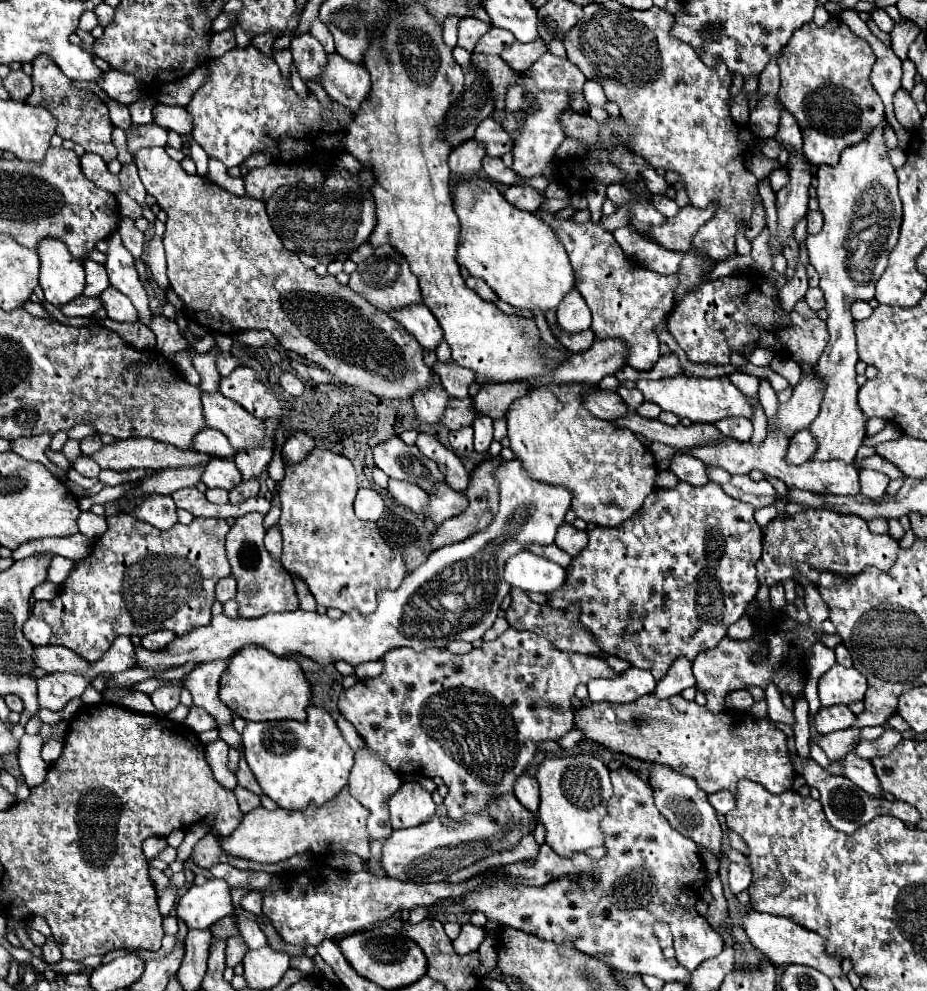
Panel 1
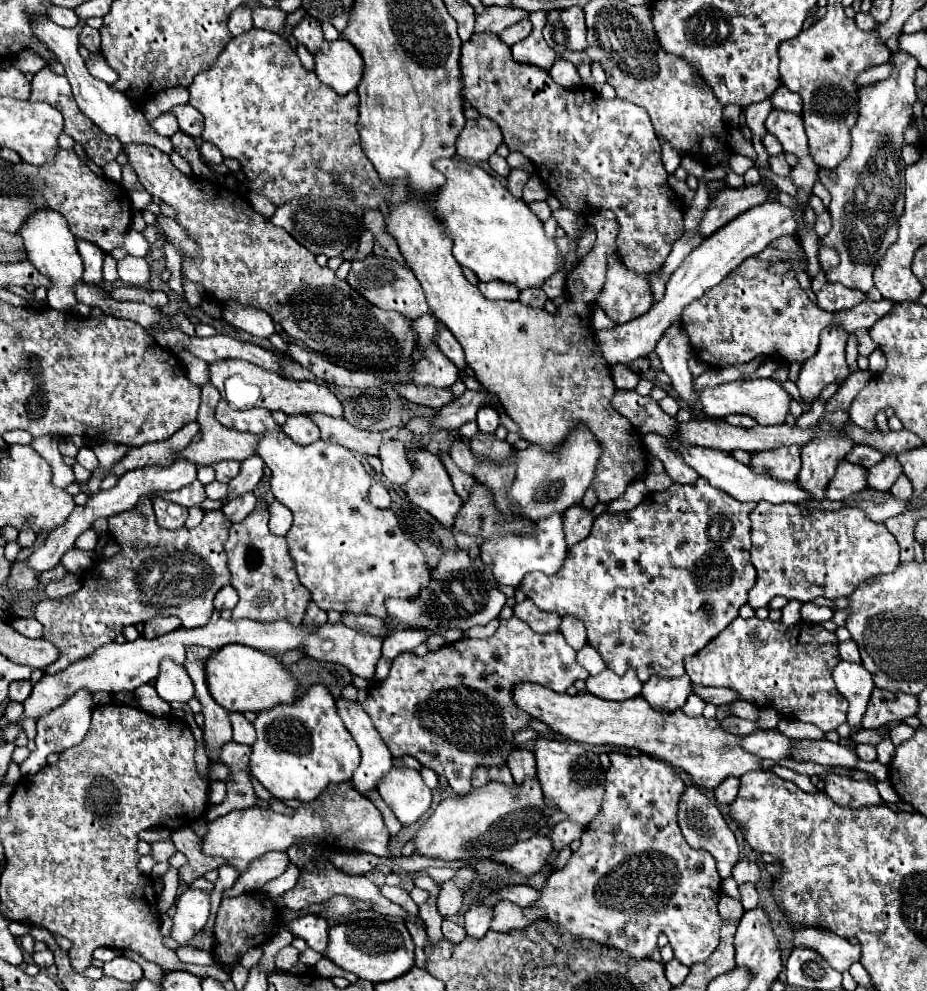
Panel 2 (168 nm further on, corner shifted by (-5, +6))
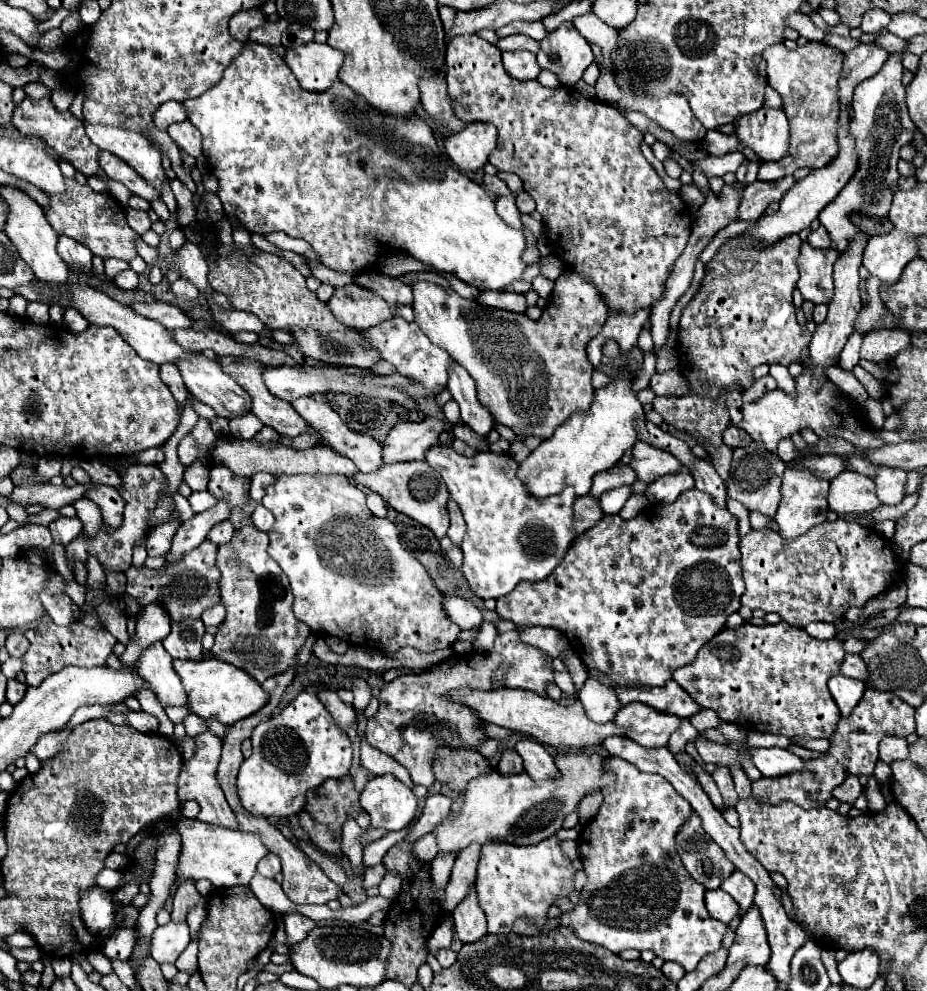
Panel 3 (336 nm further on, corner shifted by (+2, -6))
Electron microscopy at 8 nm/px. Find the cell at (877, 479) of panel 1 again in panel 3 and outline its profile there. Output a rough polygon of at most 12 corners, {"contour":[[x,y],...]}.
{"contour":[[881,467],[875,485],[883,505],[905,497],[907,473]]}

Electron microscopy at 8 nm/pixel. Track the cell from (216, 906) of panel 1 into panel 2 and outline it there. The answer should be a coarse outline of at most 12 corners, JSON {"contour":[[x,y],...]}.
{"contour":[[184,889],[170,937],[180,945],[210,919],[210,893]]}

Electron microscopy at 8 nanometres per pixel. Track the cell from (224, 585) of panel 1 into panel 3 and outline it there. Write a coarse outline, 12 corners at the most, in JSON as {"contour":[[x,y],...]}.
{"contour":[[219,605],[207,609],[201,615],[203,623],[219,627],[225,619],[225,607]]}

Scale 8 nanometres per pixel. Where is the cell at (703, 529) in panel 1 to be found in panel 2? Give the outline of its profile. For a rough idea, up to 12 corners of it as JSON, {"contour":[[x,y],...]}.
{"contour":[[704,477],[602,513],[520,589],[608,669],[680,677],[756,585]]}

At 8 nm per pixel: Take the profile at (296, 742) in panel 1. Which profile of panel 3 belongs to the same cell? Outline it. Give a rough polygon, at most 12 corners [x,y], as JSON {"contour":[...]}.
{"contour":[[299,693],[251,735],[251,815],[289,817],[349,773],[351,741]]}

